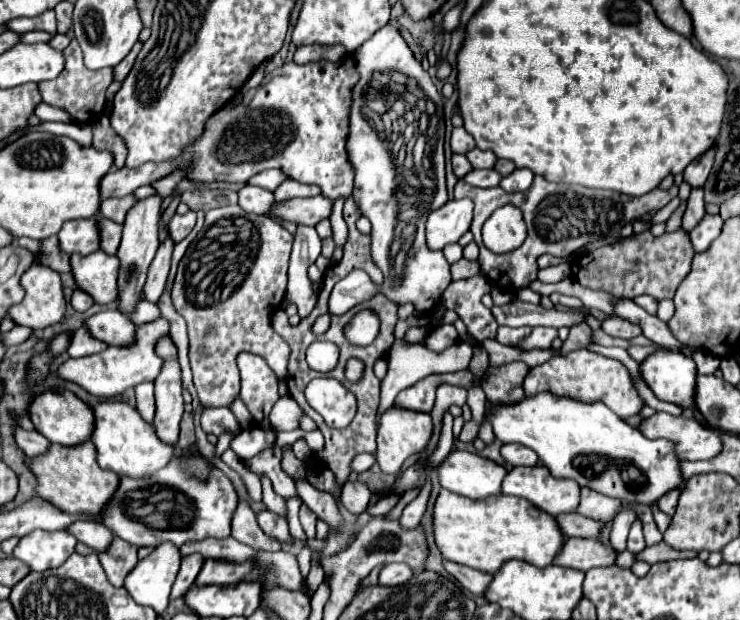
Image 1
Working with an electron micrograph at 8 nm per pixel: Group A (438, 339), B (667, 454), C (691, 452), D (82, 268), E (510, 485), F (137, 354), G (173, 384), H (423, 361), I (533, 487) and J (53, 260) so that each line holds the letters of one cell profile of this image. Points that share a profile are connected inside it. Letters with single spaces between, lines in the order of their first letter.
A
B
C
D
E I
F
G
H
J

